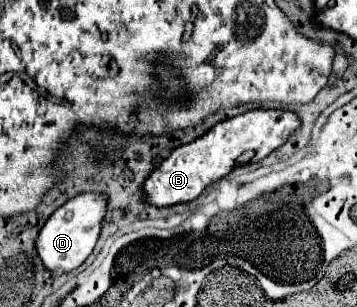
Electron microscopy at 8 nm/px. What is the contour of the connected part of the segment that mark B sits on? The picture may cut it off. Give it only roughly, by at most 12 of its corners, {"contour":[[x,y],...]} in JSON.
{"contour":[[257,108],[175,148],[145,182],[153,206],[191,202],[243,152],[259,162],[299,128]]}

